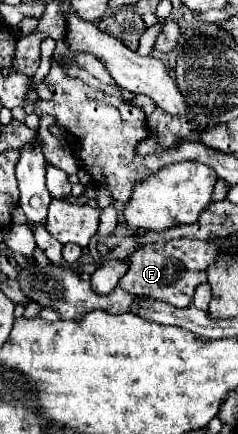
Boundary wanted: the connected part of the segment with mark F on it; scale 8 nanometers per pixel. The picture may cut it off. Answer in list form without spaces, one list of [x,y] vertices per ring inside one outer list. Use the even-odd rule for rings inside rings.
[[[190,238],[144,244],[130,256],[130,268],[118,286],[134,296],[156,298],[176,308],[186,308],[192,302],[196,286],[206,280],[204,274],[206,266],[214,262],[216,256],[218,256],[218,248],[212,242],[200,242]]]

